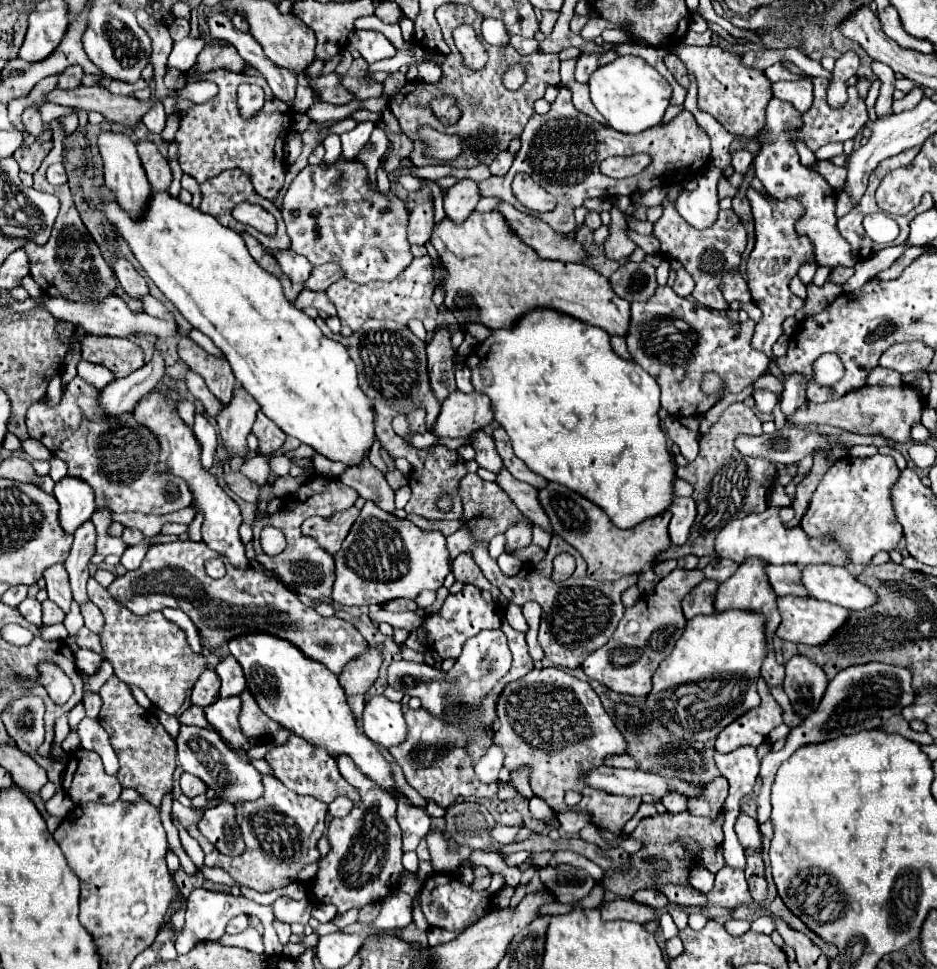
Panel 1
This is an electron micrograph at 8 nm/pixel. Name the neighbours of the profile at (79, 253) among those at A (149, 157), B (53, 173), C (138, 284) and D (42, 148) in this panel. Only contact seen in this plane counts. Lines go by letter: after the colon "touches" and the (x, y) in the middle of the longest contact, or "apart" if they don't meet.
A: apart
B: touches (46, 177)
C: touches (113, 272)
D: touches (45, 157)

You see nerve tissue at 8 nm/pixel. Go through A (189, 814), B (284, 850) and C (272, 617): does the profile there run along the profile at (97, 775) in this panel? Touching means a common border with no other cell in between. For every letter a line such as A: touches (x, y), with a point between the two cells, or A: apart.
A: apart
B: apart
C: apart

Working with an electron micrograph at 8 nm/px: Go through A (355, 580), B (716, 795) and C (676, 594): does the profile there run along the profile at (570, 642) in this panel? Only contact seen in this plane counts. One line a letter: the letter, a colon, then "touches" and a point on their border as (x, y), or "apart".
A: touches (448, 549)
B: apart
C: touches (607, 640)

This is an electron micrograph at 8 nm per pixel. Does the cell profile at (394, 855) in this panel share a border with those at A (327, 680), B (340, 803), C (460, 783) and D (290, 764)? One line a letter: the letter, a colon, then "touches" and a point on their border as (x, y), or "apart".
A: touches (366, 774)
B: touches (346, 815)
C: apart
D: touches (348, 782)

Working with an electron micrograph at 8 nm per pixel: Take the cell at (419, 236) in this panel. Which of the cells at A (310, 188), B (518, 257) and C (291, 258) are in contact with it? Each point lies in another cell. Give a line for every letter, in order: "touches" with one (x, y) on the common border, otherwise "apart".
A: touches (406, 228)
B: touches (429, 231)
C: apart

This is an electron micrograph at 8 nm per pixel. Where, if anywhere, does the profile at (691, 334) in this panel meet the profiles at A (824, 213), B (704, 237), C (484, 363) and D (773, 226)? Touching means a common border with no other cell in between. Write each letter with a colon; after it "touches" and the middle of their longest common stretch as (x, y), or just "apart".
A: apart
B: touches (701, 304)
C: touches (653, 377)
D: touches (753, 348)

